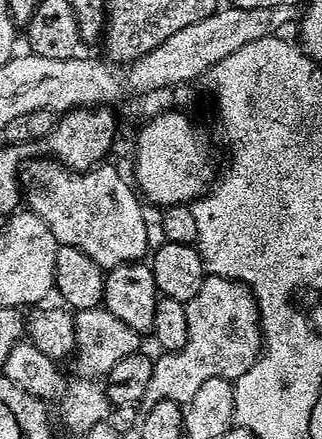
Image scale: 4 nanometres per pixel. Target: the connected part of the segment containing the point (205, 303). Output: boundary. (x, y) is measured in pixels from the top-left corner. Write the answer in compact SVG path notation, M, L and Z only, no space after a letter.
M205 275L202 290L187 300L184 309L188 323L188 344L177 352L164 352L160 357L155 357L154 374L150 378L150 386L146 386L142 401L145 409L163 400L187 405L208 379L225 376L227 380L235 381L236 377L246 374L246 370L250 370L250 366L254 366L260 357L260 307L248 285L225 276Z

